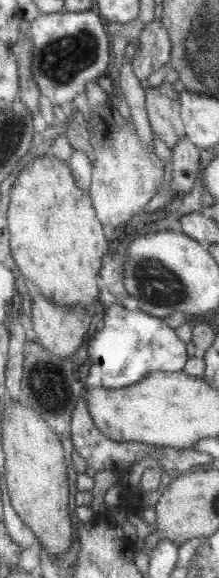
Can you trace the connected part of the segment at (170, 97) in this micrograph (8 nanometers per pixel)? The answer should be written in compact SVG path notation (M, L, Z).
M162 81L159 86L148 87L145 92L145 111L153 134L168 148L183 139L184 129L180 114L179 93L172 85Z

